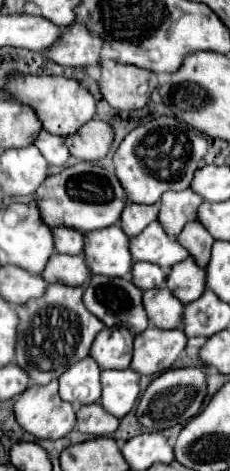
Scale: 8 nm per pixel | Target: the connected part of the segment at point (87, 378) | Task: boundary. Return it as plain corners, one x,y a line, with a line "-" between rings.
87,356
67,368
59,378
59,396
73,406
95,404
101,398
101,370
97,362

